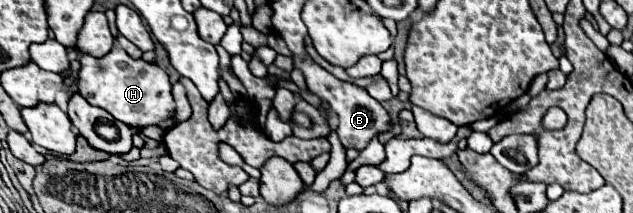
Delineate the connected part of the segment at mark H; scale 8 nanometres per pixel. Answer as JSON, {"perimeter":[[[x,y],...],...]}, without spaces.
{"perimeter":[[[113,47],[101,59],[83,55],[77,83],[79,83],[79,93],[91,105],[109,111],[117,121],[129,127],[143,129],[149,125],[157,125],[165,131],[175,125],[175,101],[171,95],[171,83],[167,73],[159,65],[145,63],[143,59],[137,61],[131,59],[119,47]]]}

